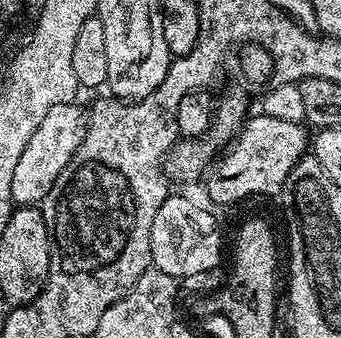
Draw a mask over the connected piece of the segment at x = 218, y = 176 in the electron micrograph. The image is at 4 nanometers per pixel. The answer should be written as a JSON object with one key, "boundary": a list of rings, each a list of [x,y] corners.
{"boundary":[[[262,112],[256,114],[241,127],[224,153],[216,159],[208,175],[209,198],[221,206],[233,206],[256,194],[280,195],[281,188],[297,161],[306,157],[311,138],[308,133],[305,135],[306,127],[302,123],[275,119]]]}

